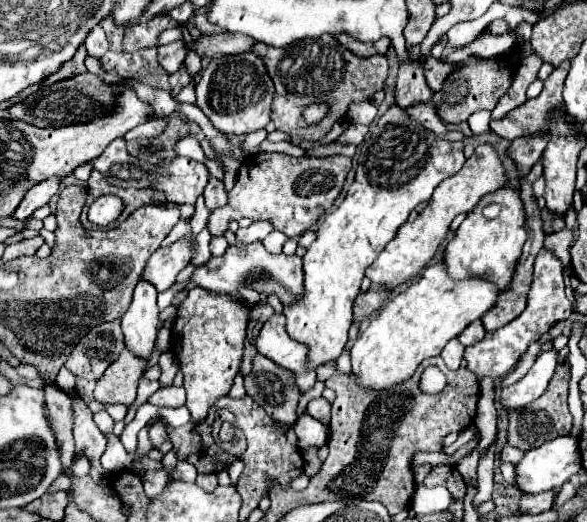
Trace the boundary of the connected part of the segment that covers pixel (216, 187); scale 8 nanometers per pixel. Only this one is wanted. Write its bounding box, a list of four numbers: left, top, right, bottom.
[204,174,228,210]

